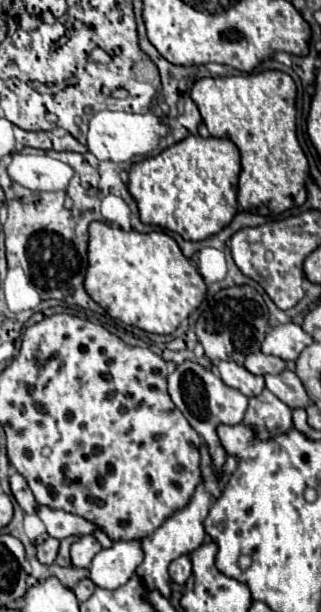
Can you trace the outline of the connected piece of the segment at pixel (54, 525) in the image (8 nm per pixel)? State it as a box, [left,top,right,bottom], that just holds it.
[36,506,96,540]

